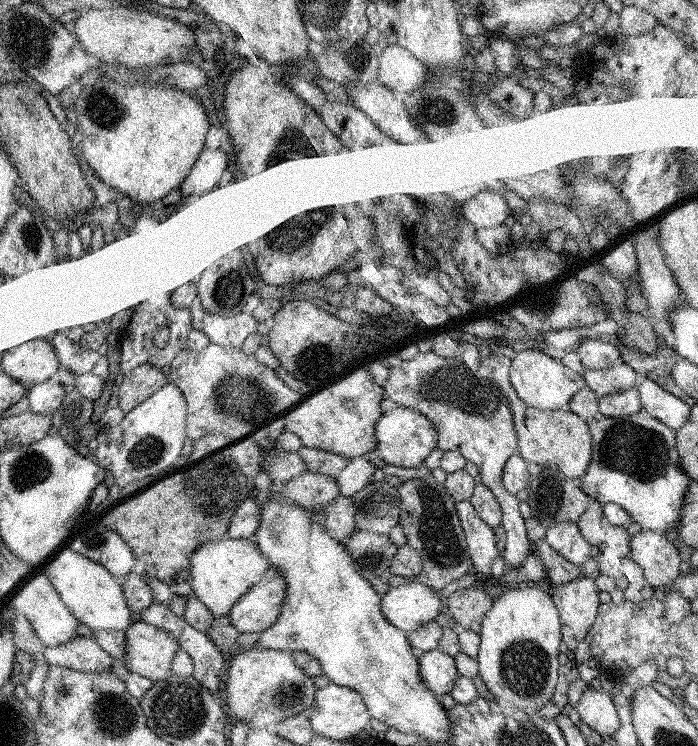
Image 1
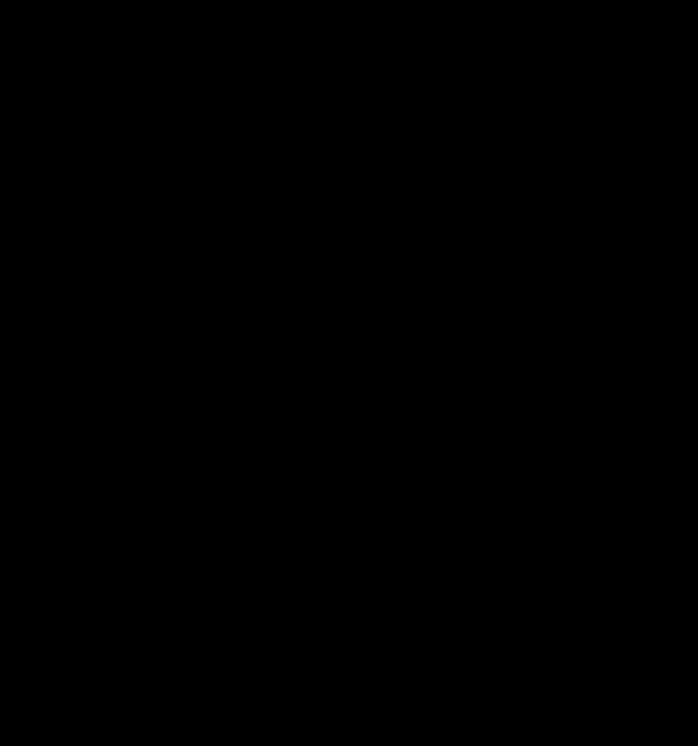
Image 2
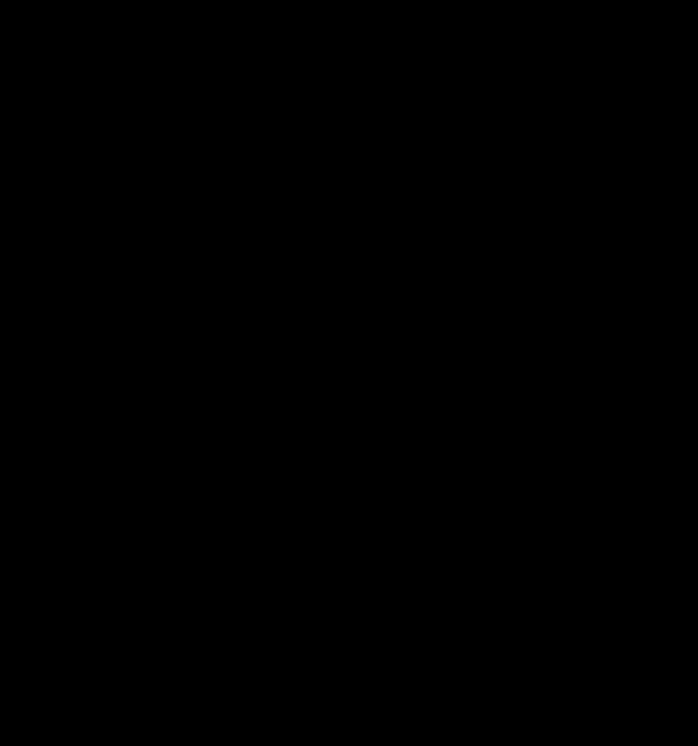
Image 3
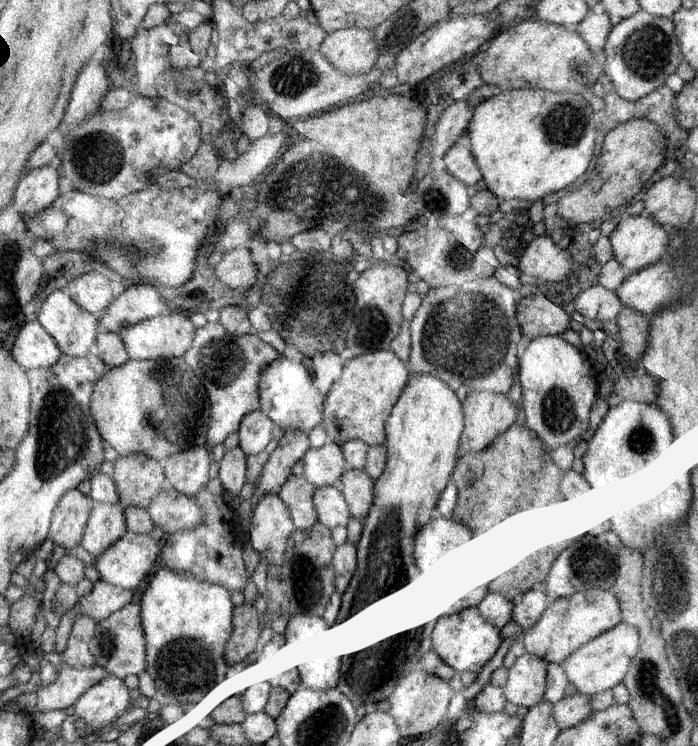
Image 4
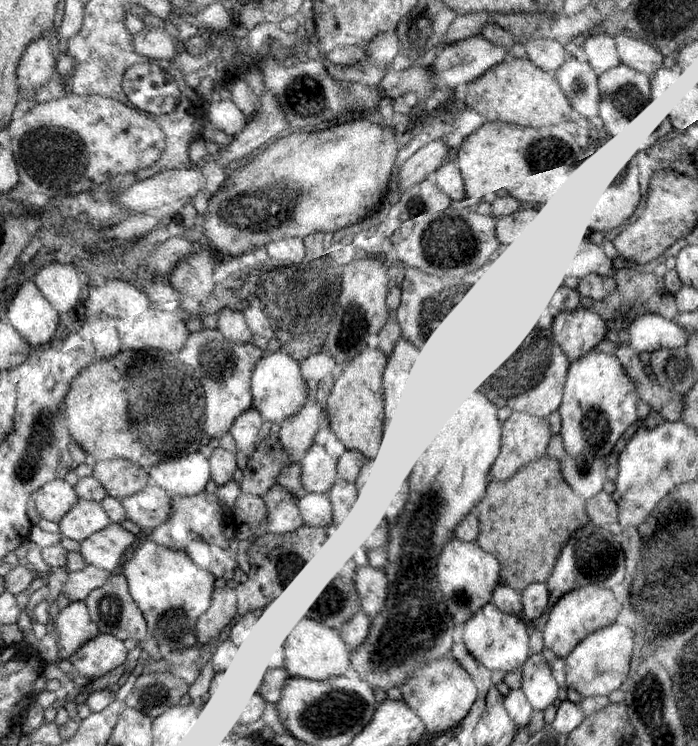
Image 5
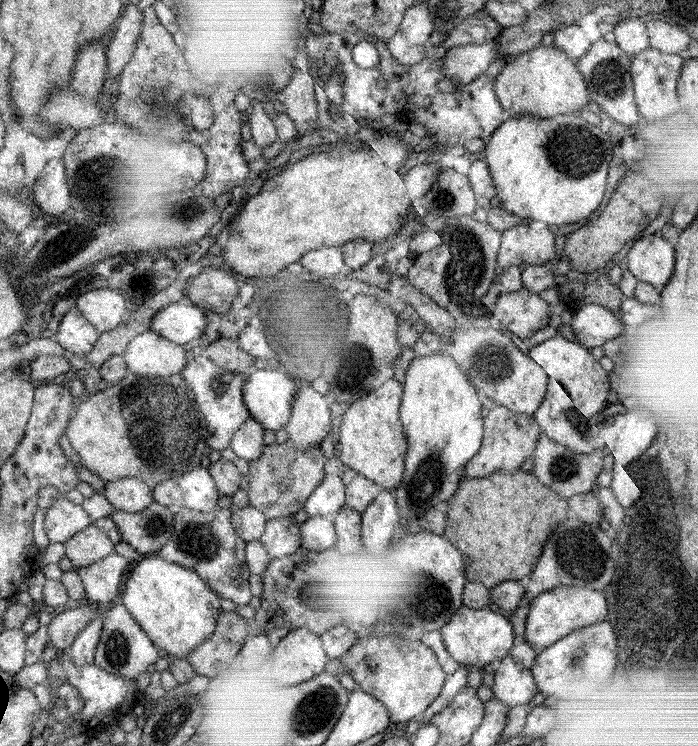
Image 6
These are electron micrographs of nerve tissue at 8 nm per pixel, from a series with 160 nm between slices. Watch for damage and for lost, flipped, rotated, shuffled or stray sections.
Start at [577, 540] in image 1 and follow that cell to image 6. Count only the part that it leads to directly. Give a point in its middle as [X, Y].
[102, 581]

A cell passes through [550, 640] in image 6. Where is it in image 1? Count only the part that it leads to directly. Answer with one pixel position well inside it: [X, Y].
[93, 596]

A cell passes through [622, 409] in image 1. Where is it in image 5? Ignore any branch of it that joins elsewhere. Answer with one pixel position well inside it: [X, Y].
[31, 313]

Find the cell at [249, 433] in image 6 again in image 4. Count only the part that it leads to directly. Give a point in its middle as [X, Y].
[255, 431]

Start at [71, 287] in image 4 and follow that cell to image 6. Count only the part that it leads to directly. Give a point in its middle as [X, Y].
[105, 309]

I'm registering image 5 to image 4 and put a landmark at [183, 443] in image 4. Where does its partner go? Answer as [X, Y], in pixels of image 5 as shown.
[175, 449]

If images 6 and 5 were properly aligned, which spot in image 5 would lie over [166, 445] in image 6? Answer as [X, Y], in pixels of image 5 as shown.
[159, 426]

